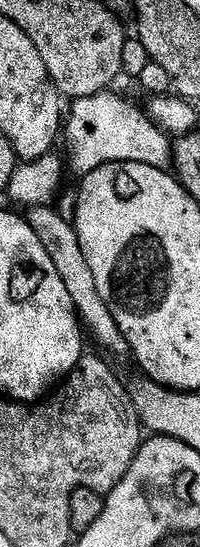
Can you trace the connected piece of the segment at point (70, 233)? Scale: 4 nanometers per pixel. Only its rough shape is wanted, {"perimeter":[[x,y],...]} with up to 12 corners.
{"perimeter":[[52,206],[29,208],[28,225],[66,285],[81,325],[105,348],[129,350],[73,223]]}

